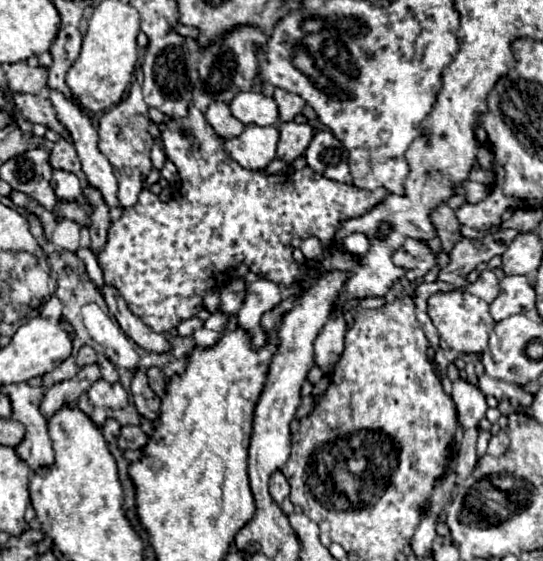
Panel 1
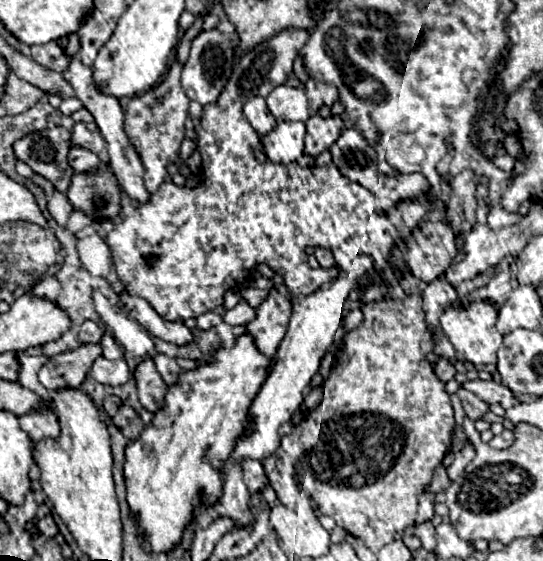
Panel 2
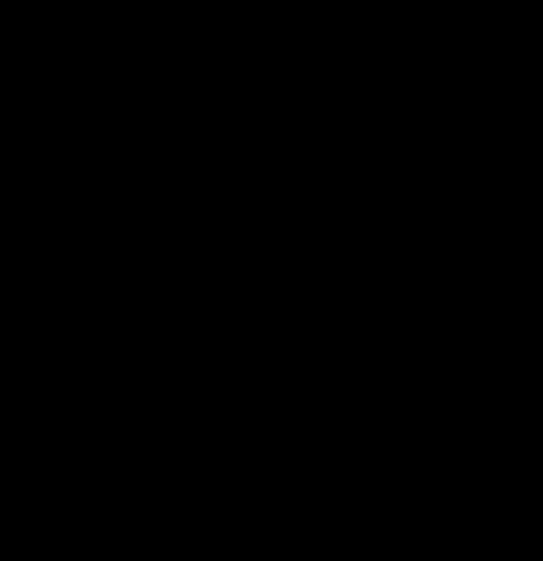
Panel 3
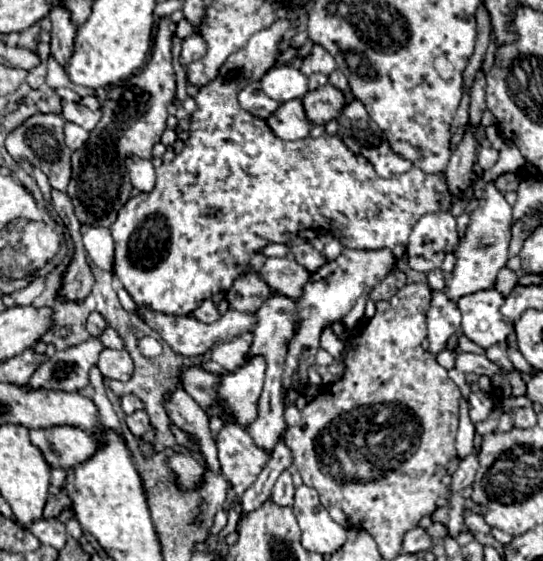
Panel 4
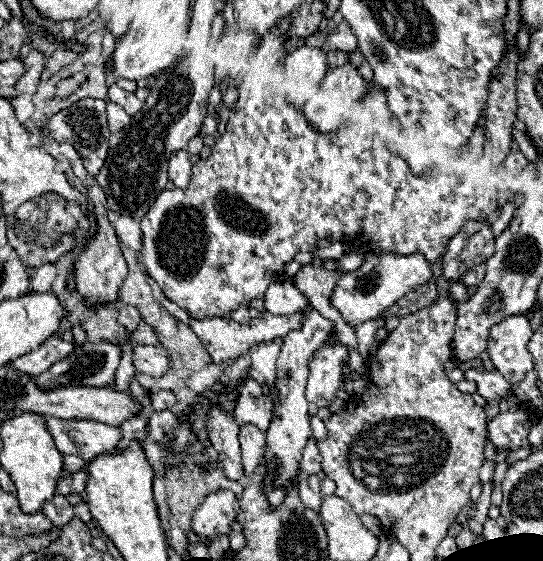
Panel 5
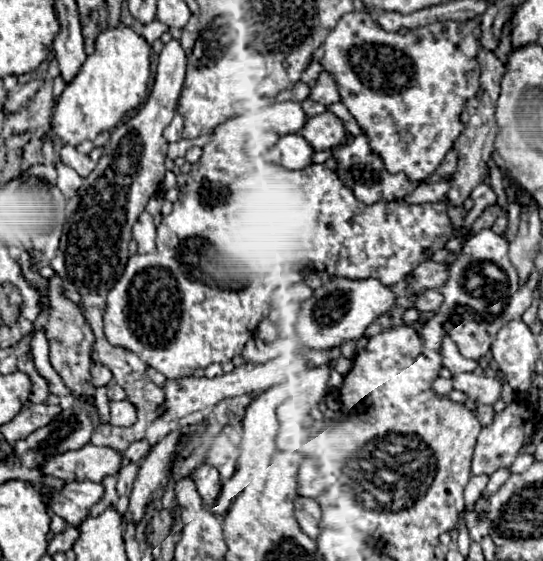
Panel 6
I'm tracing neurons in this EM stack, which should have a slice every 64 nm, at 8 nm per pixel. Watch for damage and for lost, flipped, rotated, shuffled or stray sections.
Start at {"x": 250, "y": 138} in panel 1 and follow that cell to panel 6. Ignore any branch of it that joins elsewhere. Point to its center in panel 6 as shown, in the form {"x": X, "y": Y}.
{"x": 293, "y": 153}

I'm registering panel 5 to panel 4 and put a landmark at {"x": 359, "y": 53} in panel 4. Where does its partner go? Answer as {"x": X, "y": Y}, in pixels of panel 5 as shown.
{"x": 379, "y": 41}

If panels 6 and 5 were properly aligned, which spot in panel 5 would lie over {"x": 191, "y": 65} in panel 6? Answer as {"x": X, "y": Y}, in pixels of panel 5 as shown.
{"x": 223, "y": 2}

